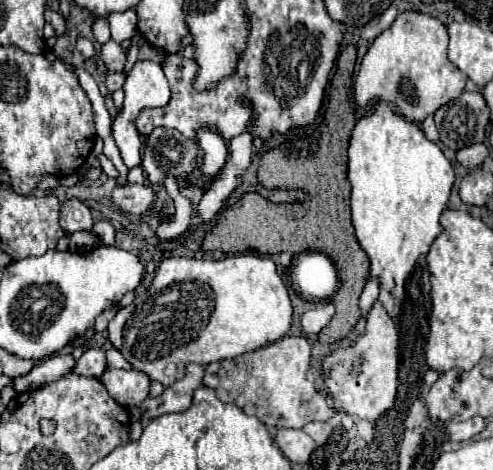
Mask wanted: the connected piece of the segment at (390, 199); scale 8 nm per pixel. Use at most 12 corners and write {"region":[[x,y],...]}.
{"region":[[380,100],[348,148],[370,278],[402,300],[454,168]]}

